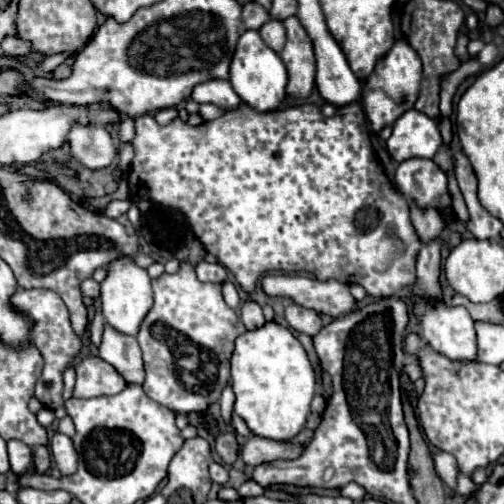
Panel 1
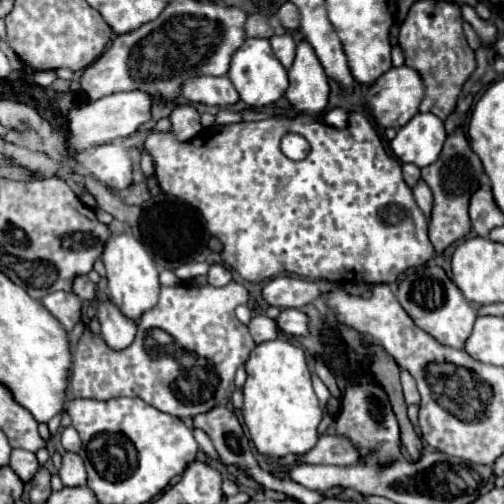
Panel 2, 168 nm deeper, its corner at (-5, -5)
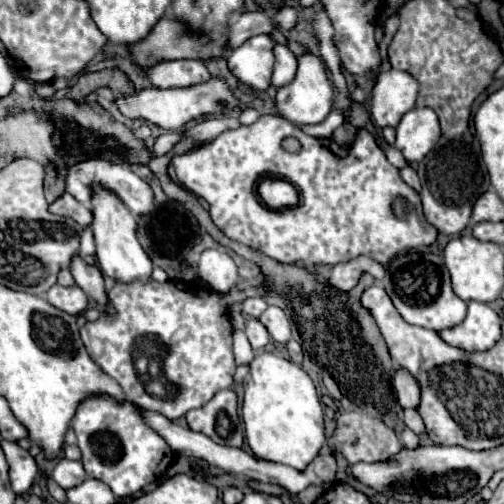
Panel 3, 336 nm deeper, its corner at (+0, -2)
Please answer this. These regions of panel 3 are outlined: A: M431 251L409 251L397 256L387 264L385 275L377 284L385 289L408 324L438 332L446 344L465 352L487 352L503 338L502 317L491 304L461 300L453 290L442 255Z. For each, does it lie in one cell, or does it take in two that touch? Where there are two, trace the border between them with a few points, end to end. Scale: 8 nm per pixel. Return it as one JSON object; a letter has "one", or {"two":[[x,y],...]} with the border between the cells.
{"A":{"two":[[468,303],[465,317],[459,323],[438,332]]}}

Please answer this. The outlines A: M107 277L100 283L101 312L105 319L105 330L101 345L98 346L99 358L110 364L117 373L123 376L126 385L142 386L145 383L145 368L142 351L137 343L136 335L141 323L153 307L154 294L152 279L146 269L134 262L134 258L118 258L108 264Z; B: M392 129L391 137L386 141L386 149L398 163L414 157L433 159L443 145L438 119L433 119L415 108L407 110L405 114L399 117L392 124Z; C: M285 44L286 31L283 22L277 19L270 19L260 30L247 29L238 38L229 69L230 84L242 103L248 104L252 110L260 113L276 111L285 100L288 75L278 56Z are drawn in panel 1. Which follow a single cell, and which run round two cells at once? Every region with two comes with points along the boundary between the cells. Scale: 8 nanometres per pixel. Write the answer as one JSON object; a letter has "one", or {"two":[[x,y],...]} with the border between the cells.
{"A":{"two":[[106,322],[118,332],[135,337]]},"B":"one","C":{"two":[[258,30],[260,37],[277,55]]}}

